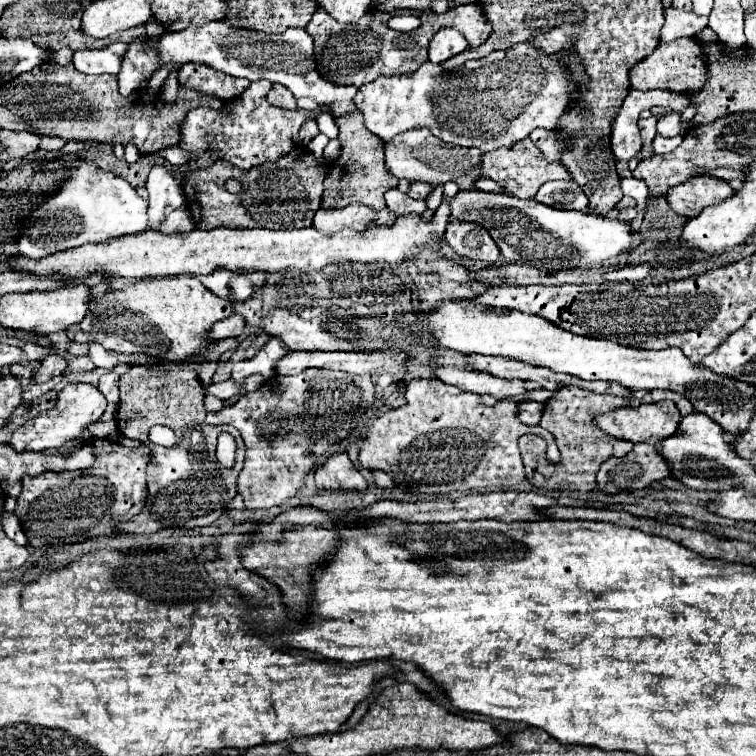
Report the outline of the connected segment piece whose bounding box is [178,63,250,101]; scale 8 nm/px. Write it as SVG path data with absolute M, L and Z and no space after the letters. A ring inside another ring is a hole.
M186 63L178 73L180 73L178 79L180 79L182 87L196 89L202 93L214 93L222 101L230 101L230 99L238 97L242 93L242 89L246 89L246 85L250 85L250 81L246 81L246 79L236 79L226 73L218 73L216 69L210 69L208 65Z

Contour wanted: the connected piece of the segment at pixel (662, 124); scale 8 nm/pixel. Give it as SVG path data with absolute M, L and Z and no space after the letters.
M668 113L658 119L658 135L662 137L674 137L680 133L680 115Z

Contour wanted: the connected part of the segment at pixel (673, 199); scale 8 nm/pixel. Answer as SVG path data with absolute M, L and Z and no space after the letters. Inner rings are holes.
M698 175L670 189L670 193L666 193L666 201L672 211L692 219L704 207L730 199L732 193L734 191L726 181L710 177L710 175Z

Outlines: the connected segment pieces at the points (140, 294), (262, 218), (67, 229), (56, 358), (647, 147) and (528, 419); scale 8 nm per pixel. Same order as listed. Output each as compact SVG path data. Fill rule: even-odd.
M162 277L142 279L126 289L106 291L90 303L94 325L88 333L82 333L82 341L98 341L116 353L146 353L162 361L186 361L194 355L202 355L200 349L208 345L202 333L206 333L216 321L232 315L232 305L226 299L210 293L196 277Z
M298 145L294 153L280 157L280 161L264 163L250 171L240 171L226 161L218 161L208 169L192 171L184 177L184 193L198 229L244 229L254 225L266 229L302 229L312 225L314 213L320 209L324 191L322 183L324 171L318 167L314 155ZM228 179L238 179L242 183L242 193L230 195L224 187Z
M82 161L78 167L68 169L66 179L62 181L62 189L54 193L54 197L44 199L26 219L24 219L24 229L18 239L18 249L20 255L30 257L30 259L42 259L46 255L82 247L86 243L106 243L110 239L120 239L126 235L136 235L148 231L148 203L136 193L136 189L122 177L102 171L94 163Z
M50 353L50 355L42 361L42 365L40 365L38 369L34 369L32 381L34 381L34 383L46 383L46 381L50 381L52 377L62 375L64 369L66 369L66 361L64 361L60 355Z
M648 117L648 119L640 119L638 121L640 127L640 135L642 135L642 151L640 151L640 159L648 159L654 155L652 149L652 141L656 137L656 117Z
M528 401L528 403L518 403L518 419L526 425L538 425L540 417L542 417L542 403L536 401Z

